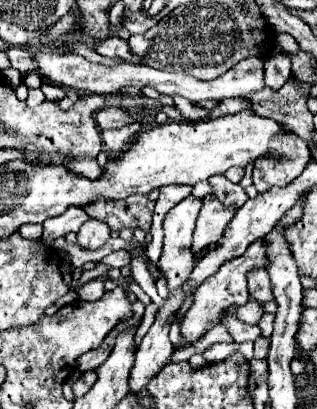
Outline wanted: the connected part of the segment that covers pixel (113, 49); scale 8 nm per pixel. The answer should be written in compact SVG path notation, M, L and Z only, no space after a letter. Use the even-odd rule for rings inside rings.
M112 36L110 40L104 40L104 42L96 44L94 50L96 50L98 54L102 54L102 56L110 56L110 58L126 60L128 64L144 64L142 58L138 58L138 56L132 54L128 42L122 40L122 38L118 38L118 36Z

